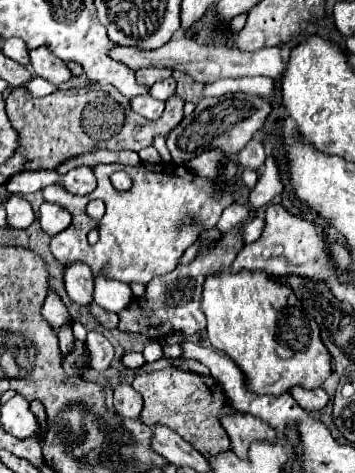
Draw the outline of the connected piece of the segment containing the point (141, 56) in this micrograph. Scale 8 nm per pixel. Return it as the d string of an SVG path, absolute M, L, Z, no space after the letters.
M173 36L163 48L155 48L155 50L141 50L141 48L115 48L111 54L111 58L121 60L125 64L129 64L133 70L139 68L171 68L171 70L179 70L189 74L193 80L201 82L201 84L211 84L215 80L221 78L245 78L245 76L271 76L271 78L283 78L283 72L287 70L287 60L281 56L281 48L279 46L271 46L271 48L259 48L255 52L243 52L239 48L227 48L223 44L197 44L191 38L185 36Z

